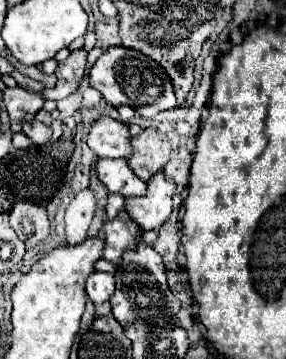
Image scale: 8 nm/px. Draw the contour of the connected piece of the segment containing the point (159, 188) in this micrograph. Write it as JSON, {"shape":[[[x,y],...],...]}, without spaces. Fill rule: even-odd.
{"shape":[[[157,172],[147,182],[147,194],[139,198],[127,198],[125,210],[143,230],[161,228],[173,210],[173,192],[175,182],[163,172]]]}

